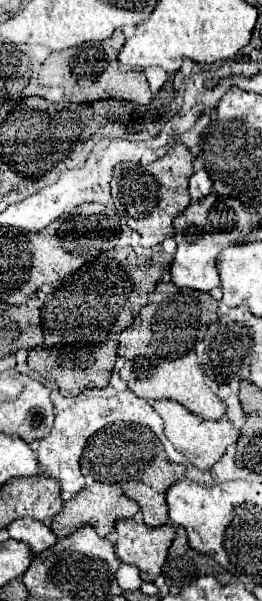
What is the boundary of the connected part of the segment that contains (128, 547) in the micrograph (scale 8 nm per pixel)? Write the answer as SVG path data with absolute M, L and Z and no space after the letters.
M118 519L116 533L116 555L120 557L120 561L136 565L140 569L142 581L154 581L162 571L176 527L164 525L150 529L130 519Z

